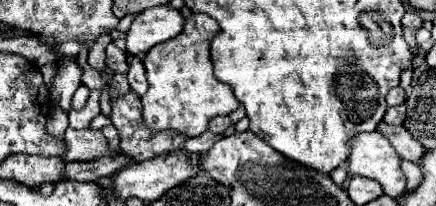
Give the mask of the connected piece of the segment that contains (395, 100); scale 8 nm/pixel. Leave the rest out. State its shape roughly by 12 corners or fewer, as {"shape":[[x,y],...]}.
{"shape":[[402,86],[392,88],[386,96],[388,106],[400,106],[406,100]]}

